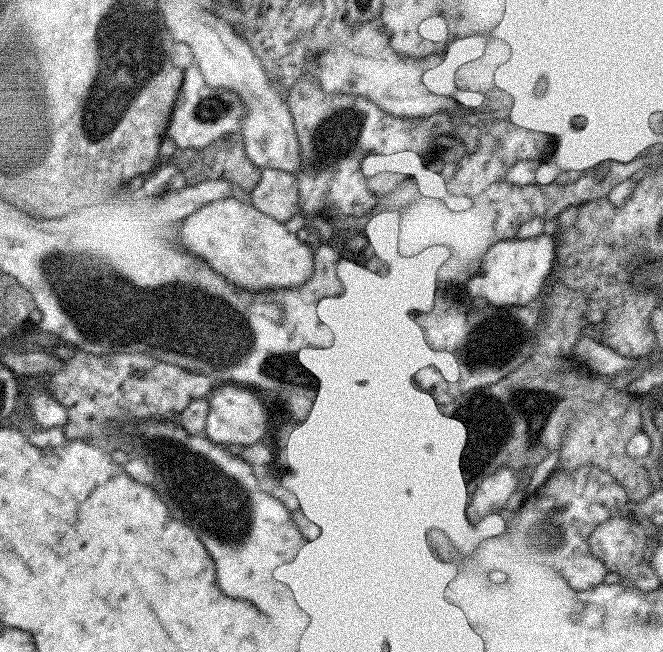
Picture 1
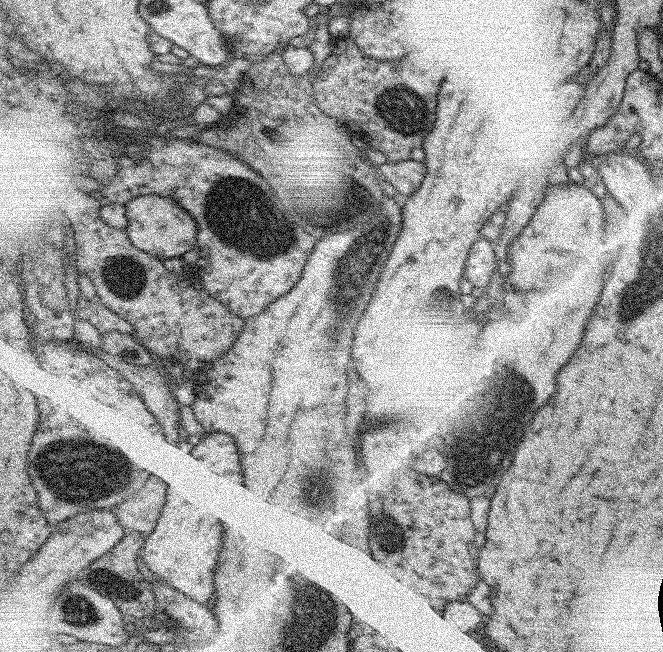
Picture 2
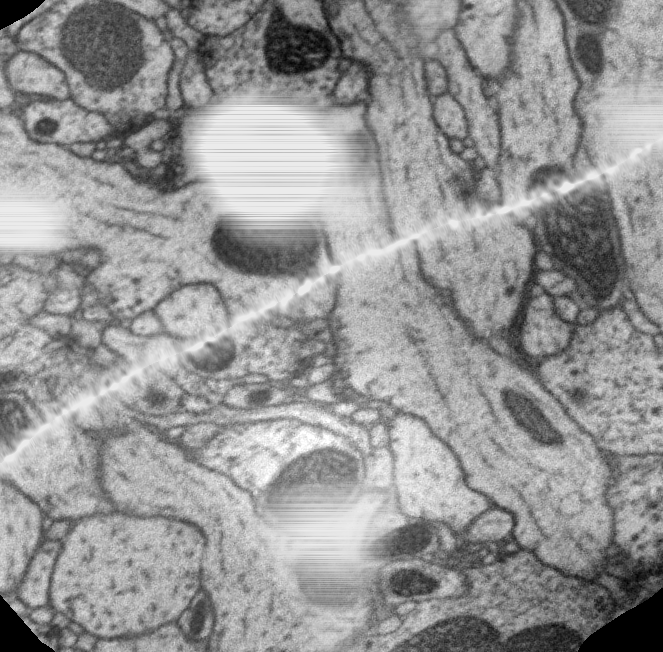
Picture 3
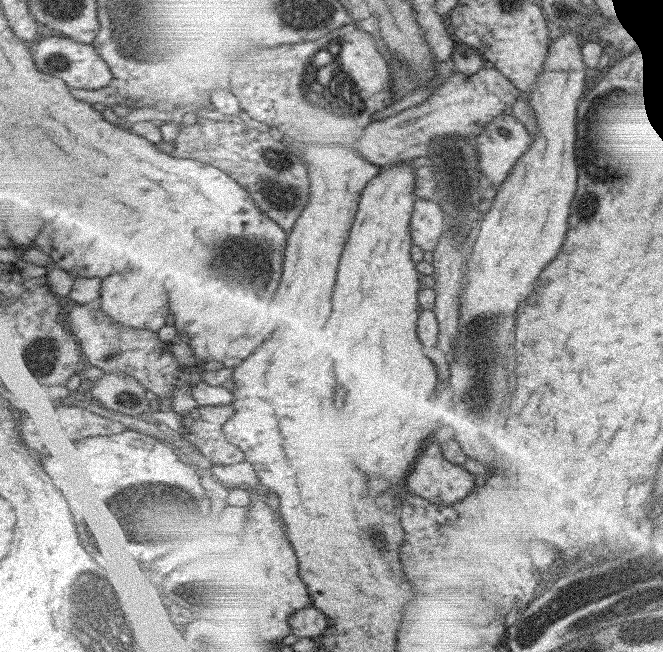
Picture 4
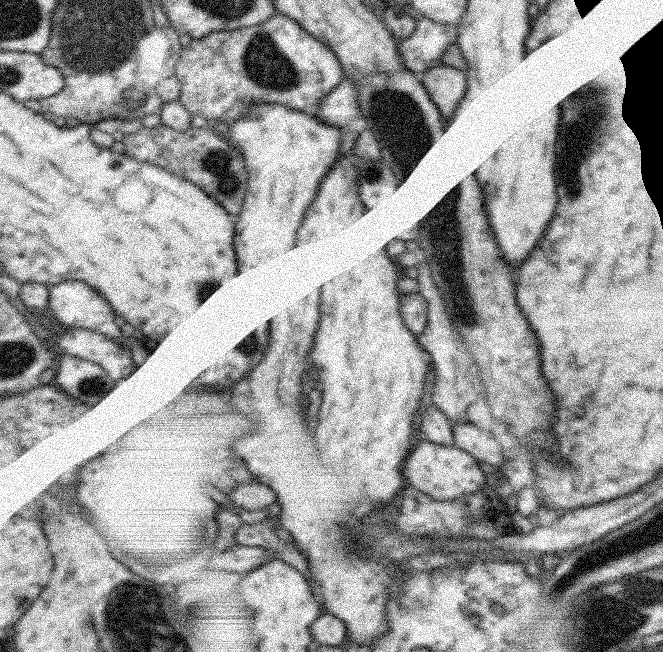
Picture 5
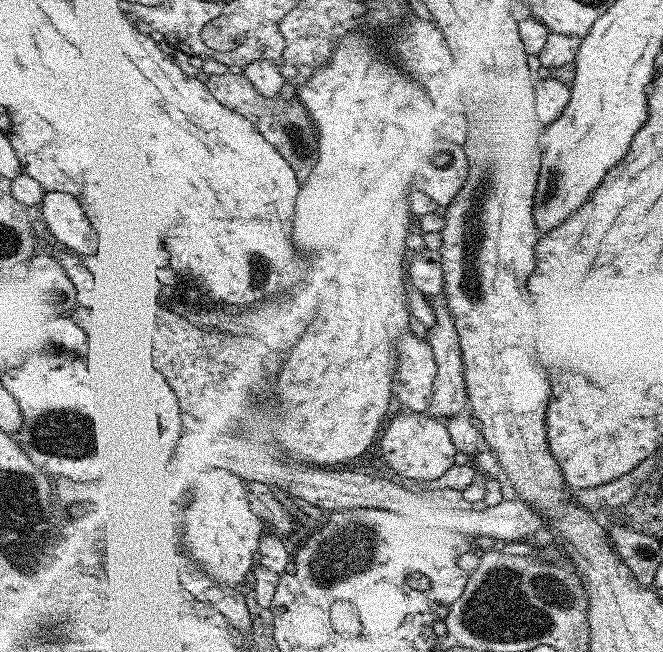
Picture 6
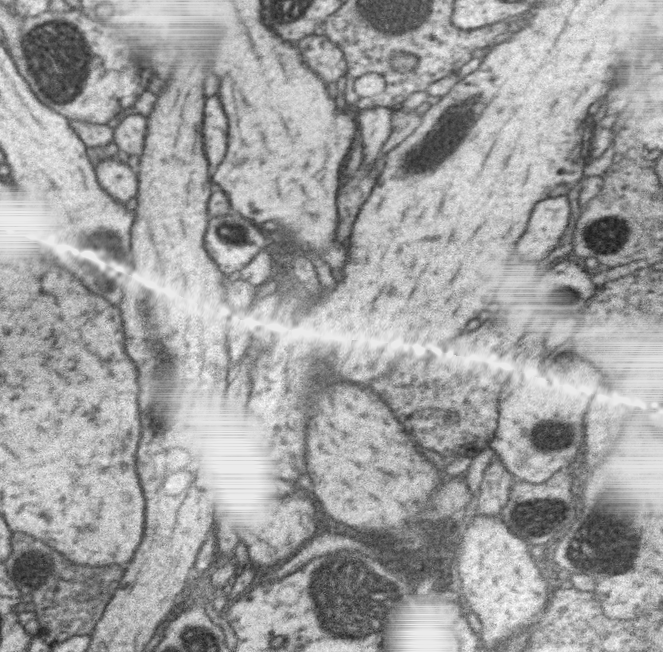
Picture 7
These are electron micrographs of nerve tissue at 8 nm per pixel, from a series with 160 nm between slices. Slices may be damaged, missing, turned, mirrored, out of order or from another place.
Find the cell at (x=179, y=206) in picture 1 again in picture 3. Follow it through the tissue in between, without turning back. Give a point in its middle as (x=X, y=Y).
(x=493, y=525)

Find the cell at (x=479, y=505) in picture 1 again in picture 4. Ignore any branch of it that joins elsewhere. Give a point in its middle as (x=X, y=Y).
(x=463, y=105)

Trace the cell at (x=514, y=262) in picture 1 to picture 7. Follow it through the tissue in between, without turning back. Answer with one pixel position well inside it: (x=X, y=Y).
(x=547, y=221)

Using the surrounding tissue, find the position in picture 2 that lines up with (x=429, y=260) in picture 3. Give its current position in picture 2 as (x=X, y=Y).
(x=344, y=345)

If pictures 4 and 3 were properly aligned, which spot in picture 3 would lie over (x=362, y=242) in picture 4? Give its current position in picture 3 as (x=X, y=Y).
(x=387, y=170)

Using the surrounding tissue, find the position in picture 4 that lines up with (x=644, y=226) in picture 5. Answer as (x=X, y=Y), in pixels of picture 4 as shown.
(x=645, y=243)

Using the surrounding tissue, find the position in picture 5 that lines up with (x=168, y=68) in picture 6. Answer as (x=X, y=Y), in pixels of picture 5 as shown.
(x=82, y=153)

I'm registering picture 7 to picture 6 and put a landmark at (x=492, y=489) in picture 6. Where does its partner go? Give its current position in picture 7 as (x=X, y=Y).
(x=200, y=565)

